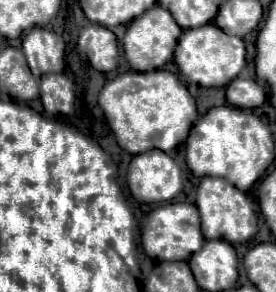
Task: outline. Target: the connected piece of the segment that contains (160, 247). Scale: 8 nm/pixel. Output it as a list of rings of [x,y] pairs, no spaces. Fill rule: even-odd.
[[[172,202],[154,208],[142,228],[142,248],[150,258],[156,260],[188,260],[200,246],[204,244],[204,236],[200,232],[200,216],[194,204],[188,202]]]

